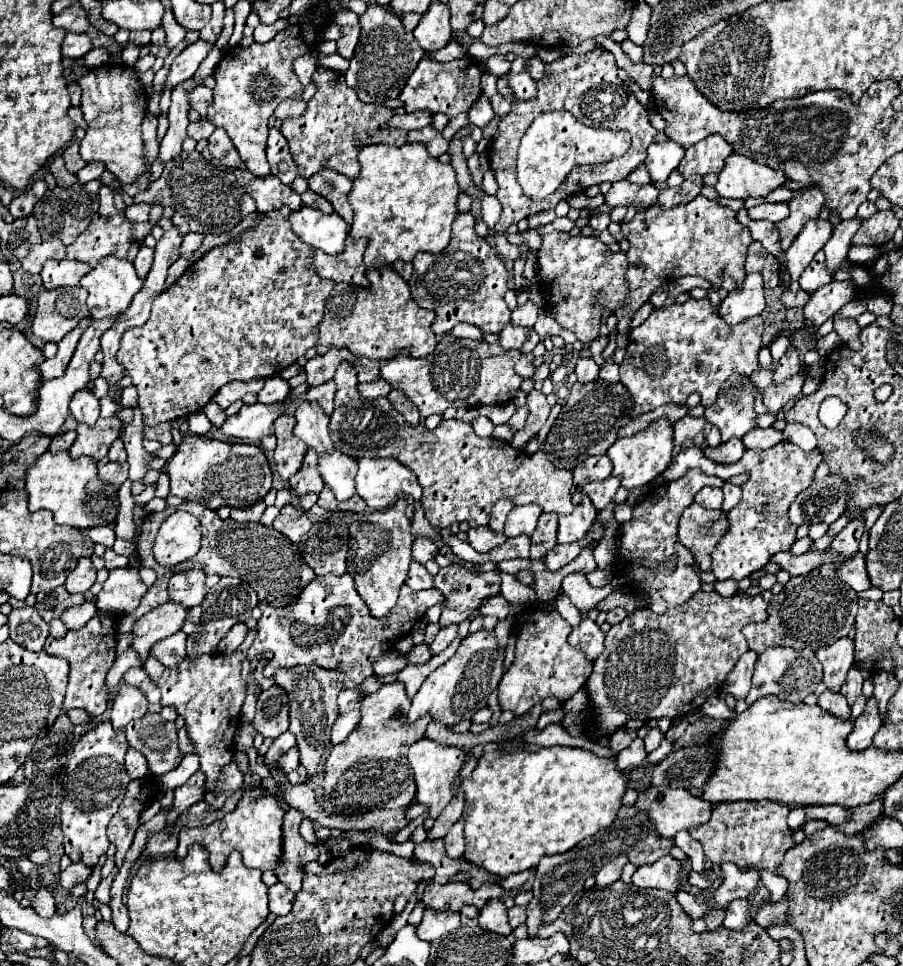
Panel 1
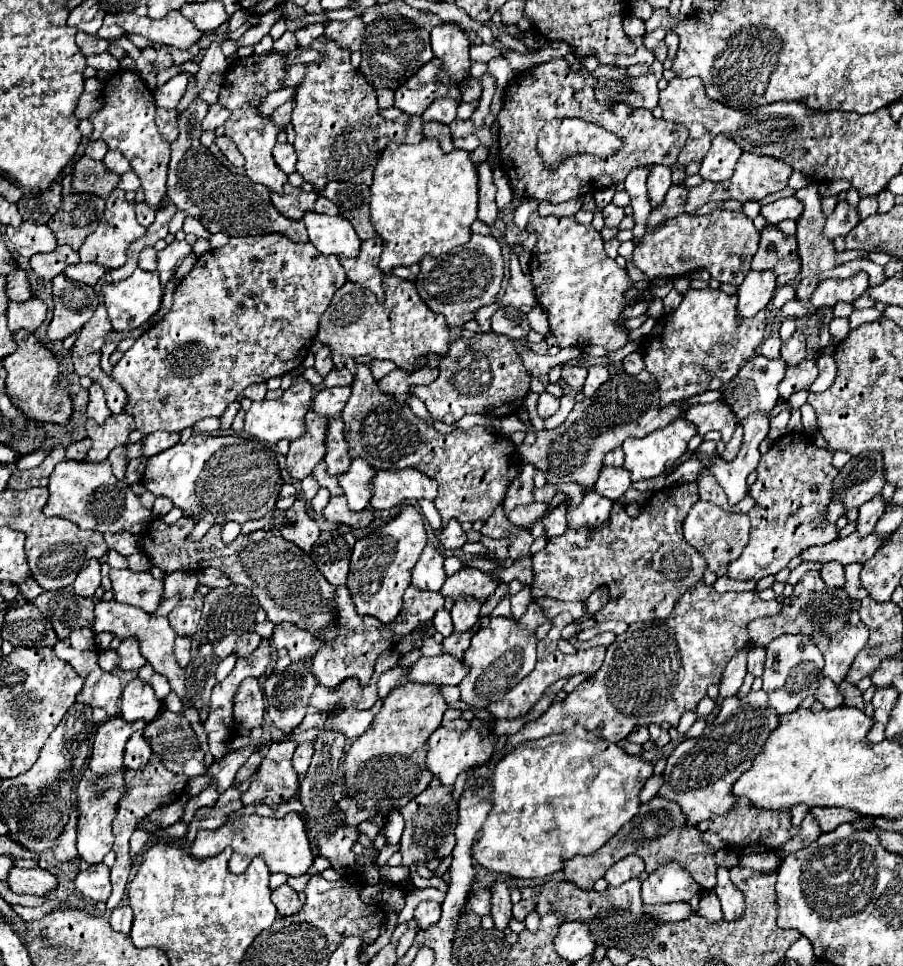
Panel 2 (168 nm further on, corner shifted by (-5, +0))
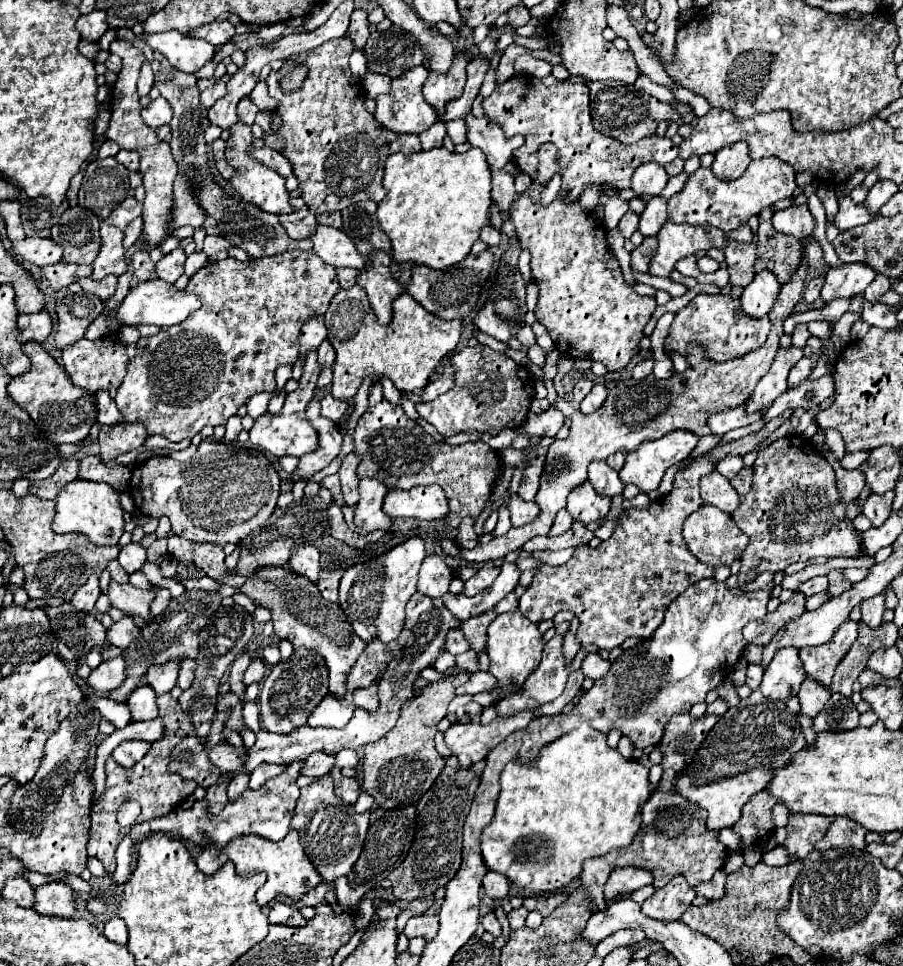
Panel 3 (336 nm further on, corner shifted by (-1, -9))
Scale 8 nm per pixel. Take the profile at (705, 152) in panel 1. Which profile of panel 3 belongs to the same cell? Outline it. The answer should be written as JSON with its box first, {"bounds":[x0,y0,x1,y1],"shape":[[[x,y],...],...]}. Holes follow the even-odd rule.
{"bounds":[711,142,751,180],"shape":[[[735,142],[735,144],[723,146],[719,152],[715,152],[715,162],[713,162],[711,170],[721,180],[735,180],[745,172],[747,162],[751,162],[747,144]]]}

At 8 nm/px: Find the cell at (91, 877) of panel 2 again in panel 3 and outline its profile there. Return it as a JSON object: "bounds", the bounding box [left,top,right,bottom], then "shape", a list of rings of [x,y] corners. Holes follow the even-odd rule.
{"bounds":[109,762,301,884],"shape":[[[301,762],[287,764],[285,770],[279,776],[267,780],[259,790],[245,790],[239,800],[227,802],[223,812],[217,814],[217,816],[207,814],[207,802],[195,802],[193,808],[189,808],[189,810],[177,808],[175,812],[169,812],[167,816],[159,816],[159,818],[153,818],[149,822],[135,824],[133,830],[131,830],[133,834],[129,832],[117,846],[117,870],[109,876],[111,882],[113,884],[125,884],[125,880],[131,874],[133,844],[137,844],[139,840],[143,840],[151,834],[157,834],[157,832],[163,832],[171,838],[193,840],[199,846],[203,846],[205,842],[213,842],[217,848],[225,846],[231,838],[241,836],[241,834],[257,834],[257,836],[263,836],[263,838],[269,838],[269,840],[275,840],[275,842],[281,840],[289,832],[289,822],[293,818],[295,802],[299,798],[299,788],[295,784],[295,780],[299,776],[299,768],[301,768]]]}

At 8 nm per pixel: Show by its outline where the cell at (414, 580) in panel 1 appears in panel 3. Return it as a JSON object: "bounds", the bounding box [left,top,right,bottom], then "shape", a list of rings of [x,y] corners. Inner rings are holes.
{"bounds":[417,554,453,598],"shape":[[[437,554],[425,556],[421,570],[419,570],[417,590],[421,594],[427,594],[429,598],[441,598],[449,592],[451,578],[453,578],[451,568],[443,562],[441,556],[437,556]]]}

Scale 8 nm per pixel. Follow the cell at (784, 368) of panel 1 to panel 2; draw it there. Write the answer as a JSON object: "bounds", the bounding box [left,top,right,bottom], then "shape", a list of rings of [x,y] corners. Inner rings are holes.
{"bounds":[781,331,805,365],"shape":[[[795,331],[781,347],[781,355],[787,365],[797,365],[805,359],[805,335],[801,331]]]}

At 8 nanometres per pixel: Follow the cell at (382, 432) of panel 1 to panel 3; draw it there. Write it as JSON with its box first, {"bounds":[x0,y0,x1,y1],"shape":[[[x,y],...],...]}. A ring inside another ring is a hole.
{"bounds":[353,382,503,528],"shape":[[[373,382],[369,388],[369,408],[359,418],[353,434],[355,454],[361,456],[357,466],[359,478],[377,478],[389,488],[415,488],[439,484],[449,500],[449,512],[443,524],[457,528],[461,518],[471,516],[473,520],[483,512],[489,502],[491,490],[503,474],[501,456],[485,442],[467,442],[459,446],[435,442],[417,422],[409,420],[401,406],[389,404],[381,394],[381,384]]]}

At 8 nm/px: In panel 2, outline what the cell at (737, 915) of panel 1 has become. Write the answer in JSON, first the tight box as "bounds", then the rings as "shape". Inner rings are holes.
{"bounds":[713,867,744,919],"shape":[[[719,867],[717,869],[717,885],[713,889],[721,901],[723,907],[723,919],[737,919],[741,917],[744,904],[744,895],[737,891],[737,887],[733,887],[733,883],[729,881],[729,869]]]}

